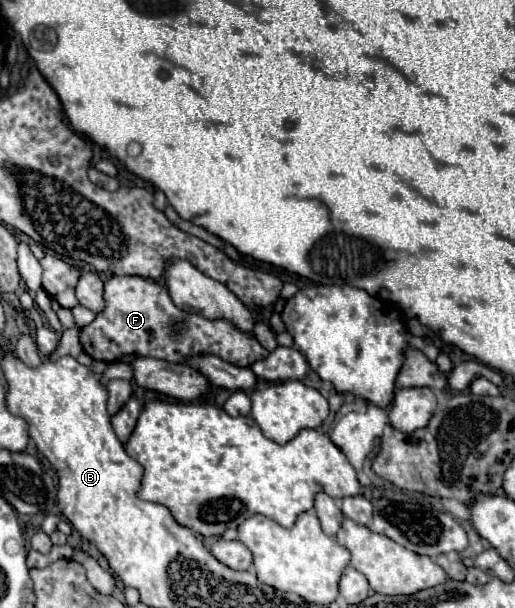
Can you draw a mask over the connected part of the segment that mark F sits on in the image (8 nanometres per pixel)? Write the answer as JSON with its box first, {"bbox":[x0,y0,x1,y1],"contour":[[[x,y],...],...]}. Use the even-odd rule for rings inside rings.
{"bbox":[79,277,269,367],"contour":[[[109,277],[105,281],[103,299],[105,299],[105,309],[101,313],[97,313],[93,323],[89,323],[87,327],[81,327],[81,335],[79,335],[83,351],[95,361],[115,363],[115,361],[119,361],[119,355],[141,355],[141,357],[155,357],[155,359],[163,359],[163,361],[171,361],[171,363],[183,363],[185,359],[197,357],[197,355],[203,353],[203,355],[217,355],[219,359],[223,359],[227,363],[233,363],[237,367],[251,367],[255,361],[265,359],[269,355],[257,343],[257,339],[237,331],[229,321],[209,321],[209,319],[205,319],[201,315],[191,315],[187,321],[183,321],[183,313],[171,301],[167,287],[161,285],[161,283],[153,283],[151,279],[143,279],[143,277]],[[177,319],[183,321],[185,333],[175,339],[175,337],[171,337],[171,325]]]}

